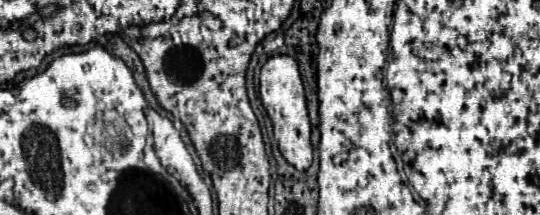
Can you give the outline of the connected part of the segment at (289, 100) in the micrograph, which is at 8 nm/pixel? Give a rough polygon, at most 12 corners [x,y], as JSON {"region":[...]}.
{"region":[[292,57],[260,71],[260,99],[282,157],[306,171],[314,151]]}

